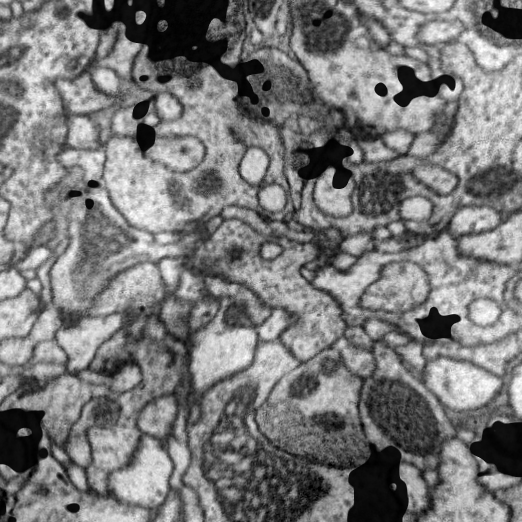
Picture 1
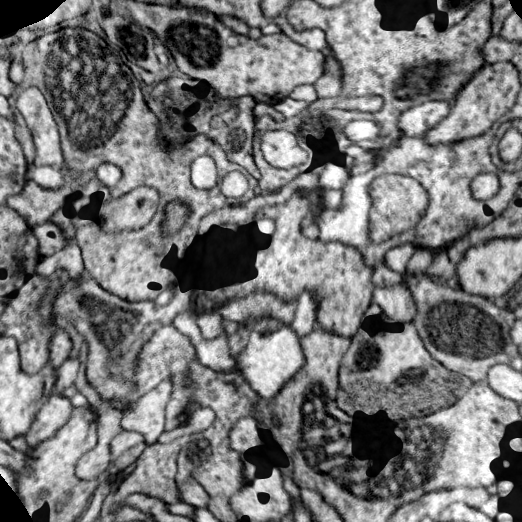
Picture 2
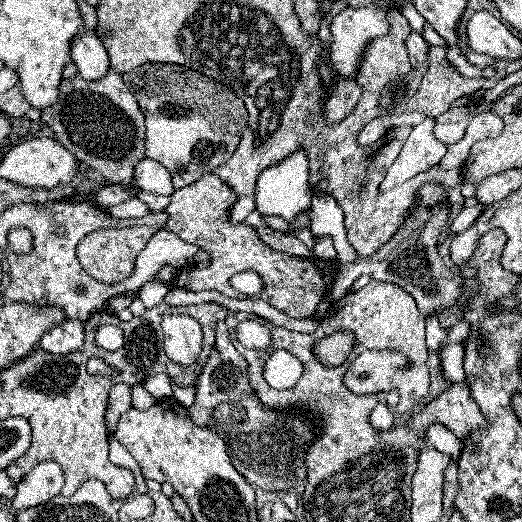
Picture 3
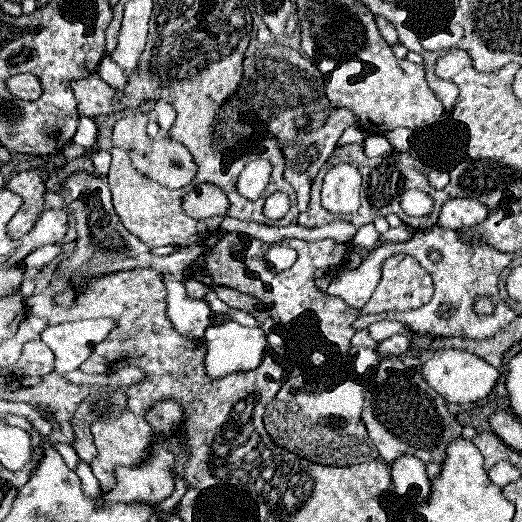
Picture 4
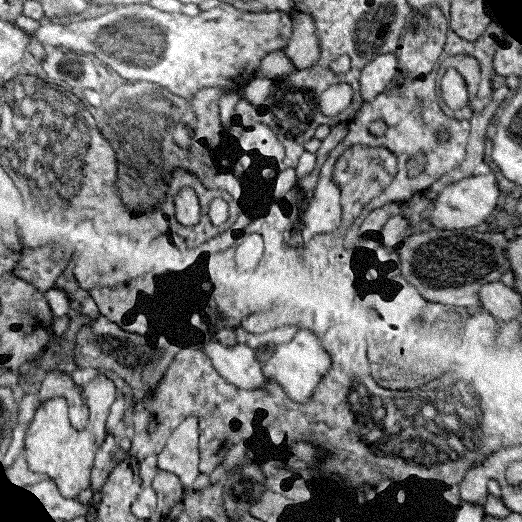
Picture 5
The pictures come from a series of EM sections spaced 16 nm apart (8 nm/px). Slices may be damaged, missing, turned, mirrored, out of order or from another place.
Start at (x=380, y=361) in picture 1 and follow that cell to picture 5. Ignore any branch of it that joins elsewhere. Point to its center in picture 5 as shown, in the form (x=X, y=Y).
(x=453, y=266)

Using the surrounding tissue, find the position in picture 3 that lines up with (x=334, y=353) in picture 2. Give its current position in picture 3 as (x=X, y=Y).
(x=230, y=167)

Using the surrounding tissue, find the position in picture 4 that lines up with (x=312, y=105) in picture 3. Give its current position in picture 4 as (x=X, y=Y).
(x=198, y=419)

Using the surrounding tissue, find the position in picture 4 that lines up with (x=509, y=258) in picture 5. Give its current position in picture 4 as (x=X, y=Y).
(x=449, y=454)

